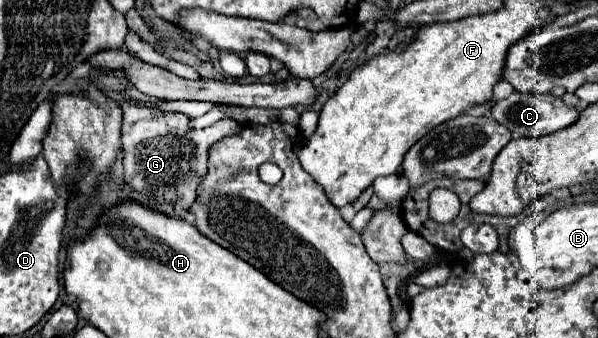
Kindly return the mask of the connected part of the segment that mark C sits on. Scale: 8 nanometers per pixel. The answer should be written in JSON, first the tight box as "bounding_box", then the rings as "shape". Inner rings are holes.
{"bounding_box":[491,93,579,137],"shape":[[[513,93],[503,101],[495,101],[493,109],[491,109],[491,117],[505,125],[513,137],[541,137],[541,135],[549,135],[555,131],[561,131],[569,125],[573,125],[579,119],[579,111],[573,105],[565,105],[559,97],[553,95],[521,95],[521,93]]]}

